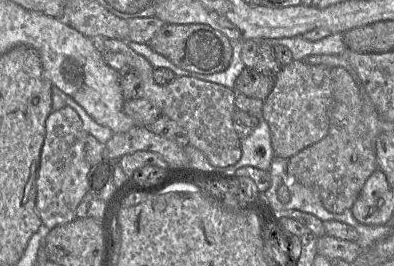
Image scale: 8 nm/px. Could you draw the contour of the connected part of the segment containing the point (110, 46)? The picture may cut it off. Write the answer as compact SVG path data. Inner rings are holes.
M106 38L95 41L103 52L112 52L122 55L129 64L132 71L140 77L139 96L149 100L164 115L183 127L189 137L189 145L204 153L209 163L216 167L228 167L236 164L242 155L241 141L233 126L233 112L235 111L236 91L223 85L202 81L192 77L176 77L171 83L165 86L158 85L153 78L154 67L140 54L128 46L127 42L117 39Z

